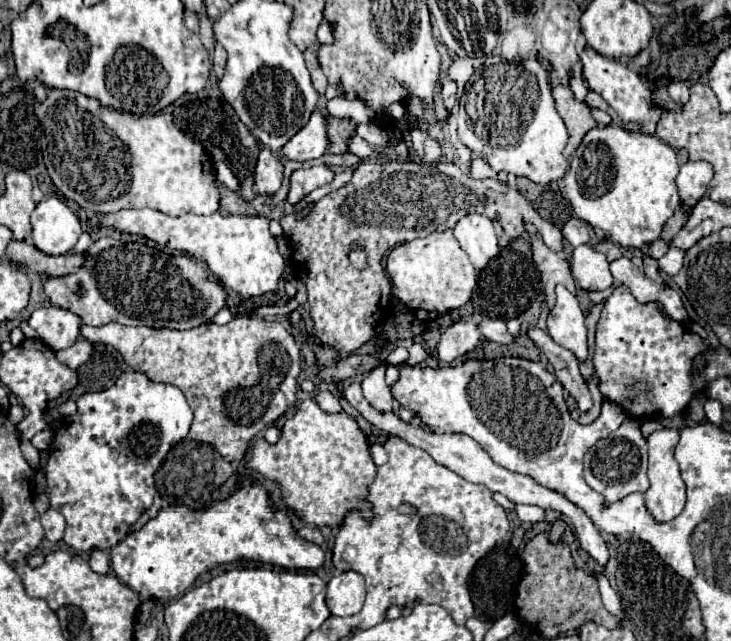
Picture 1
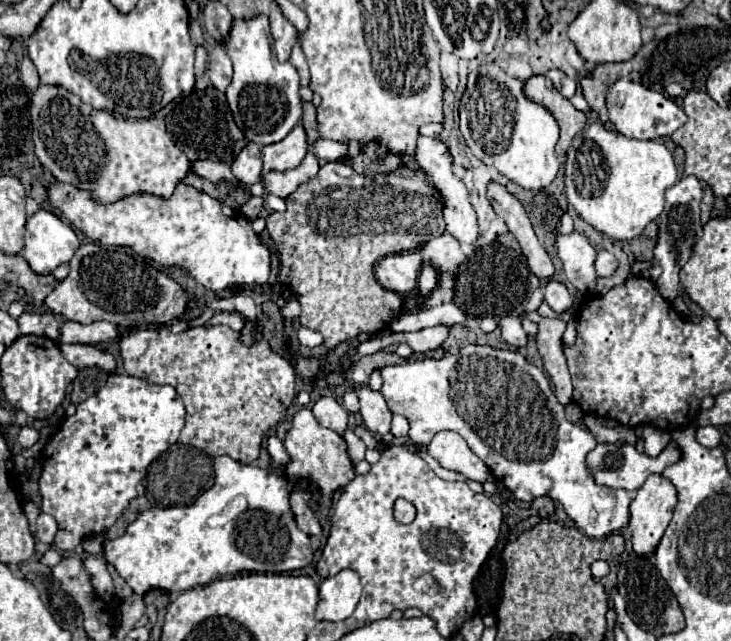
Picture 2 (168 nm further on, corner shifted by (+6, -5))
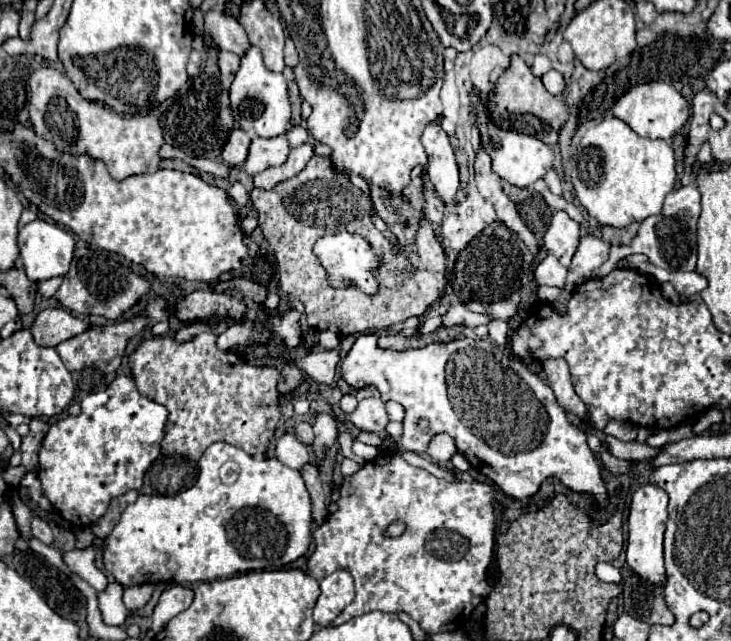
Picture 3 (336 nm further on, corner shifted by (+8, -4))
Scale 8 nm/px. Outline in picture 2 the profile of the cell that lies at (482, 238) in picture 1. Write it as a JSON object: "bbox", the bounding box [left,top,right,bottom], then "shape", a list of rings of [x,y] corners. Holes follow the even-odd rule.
{"bbox":[415,136,477,246],"shape":[[[419,136],[417,138],[417,150],[415,150],[415,158],[419,162],[419,166],[425,170],[431,186],[441,192],[441,200],[443,200],[443,218],[447,224],[447,232],[451,232],[461,244],[467,246],[475,246],[477,244],[477,218],[475,218],[475,210],[469,204],[469,194],[465,184],[453,174],[453,160],[451,154],[447,150],[447,146],[437,140],[437,138],[427,138],[427,136]]]}

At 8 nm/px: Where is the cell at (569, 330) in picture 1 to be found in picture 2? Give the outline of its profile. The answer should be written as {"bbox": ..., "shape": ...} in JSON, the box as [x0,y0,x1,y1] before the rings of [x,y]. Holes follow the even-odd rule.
{"bbox":[545,280,573,314],"shape":[[[549,280],[549,282],[547,282],[547,286],[545,286],[545,302],[547,302],[557,314],[561,314],[563,310],[567,310],[567,308],[573,304],[567,286],[565,286],[563,282],[557,282],[557,280]]]}

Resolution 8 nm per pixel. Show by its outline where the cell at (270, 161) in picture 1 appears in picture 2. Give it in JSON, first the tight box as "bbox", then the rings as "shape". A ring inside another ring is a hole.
{"bbox":[231,142,263,184],"shape":[[[247,142],[247,146],[233,160],[231,172],[245,184],[255,184],[261,180],[263,164],[261,164],[261,148],[255,142]]]}

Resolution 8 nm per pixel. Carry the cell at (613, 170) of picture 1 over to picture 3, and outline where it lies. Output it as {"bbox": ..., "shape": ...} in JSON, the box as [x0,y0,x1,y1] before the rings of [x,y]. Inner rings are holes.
{"bbox":[571,117,677,227],"shape":[[[615,117],[603,119],[583,135],[571,165],[571,181],[579,203],[591,219],[611,227],[629,227],[659,213],[677,177],[671,145],[663,139],[643,139]]]}

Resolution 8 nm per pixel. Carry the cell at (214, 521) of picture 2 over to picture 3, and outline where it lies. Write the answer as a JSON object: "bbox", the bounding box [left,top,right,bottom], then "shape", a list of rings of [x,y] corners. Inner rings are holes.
{"bbox":[103,443,313,587],"shape":[[[215,443],[199,459],[199,481],[195,481],[195,485],[191,489],[187,489],[187,491],[183,491],[183,493],[179,493],[175,497],[147,497],[147,495],[139,495],[139,499],[125,509],[125,513],[121,515],[119,523],[115,525],[115,529],[105,539],[103,563],[105,563],[105,569],[111,571],[113,577],[117,579],[117,583],[121,583],[123,587],[143,585],[143,583],[159,583],[159,581],[177,583],[177,585],[203,583],[203,581],[231,577],[235,573],[245,573],[245,571],[281,569],[281,567],[297,561],[301,555],[305,555],[309,551],[309,543],[311,543],[311,521],[313,521],[311,519],[311,501],[309,501],[309,493],[307,493],[307,487],[305,487],[299,471],[285,467],[275,457],[271,457],[271,459],[269,457],[265,457],[265,459],[263,457],[251,457],[243,449],[237,449],[233,445]]]}

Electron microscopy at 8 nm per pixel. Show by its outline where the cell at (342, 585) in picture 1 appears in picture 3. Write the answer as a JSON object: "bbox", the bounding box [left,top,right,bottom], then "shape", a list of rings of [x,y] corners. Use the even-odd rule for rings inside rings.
{"bbox":[313,571,355,625],"shape":[[[335,571],[327,575],[321,583],[321,595],[317,599],[313,619],[317,625],[329,625],[355,597],[353,577],[347,571]]]}

